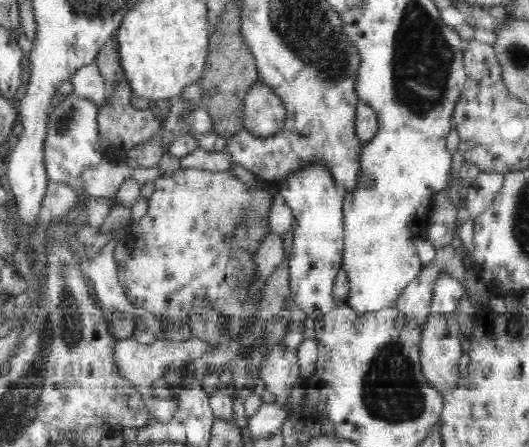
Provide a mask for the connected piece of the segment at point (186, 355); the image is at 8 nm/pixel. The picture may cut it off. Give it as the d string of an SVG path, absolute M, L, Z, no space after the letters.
M194 336L180 342L153 339L149 345L142 344L130 337L115 342L113 357L117 364L118 374L122 378L130 380L141 392L145 392L150 390L154 382L160 382L162 376L170 370L171 366L183 366L185 363L205 354L210 356L212 348L213 346L209 346L209 344Z

